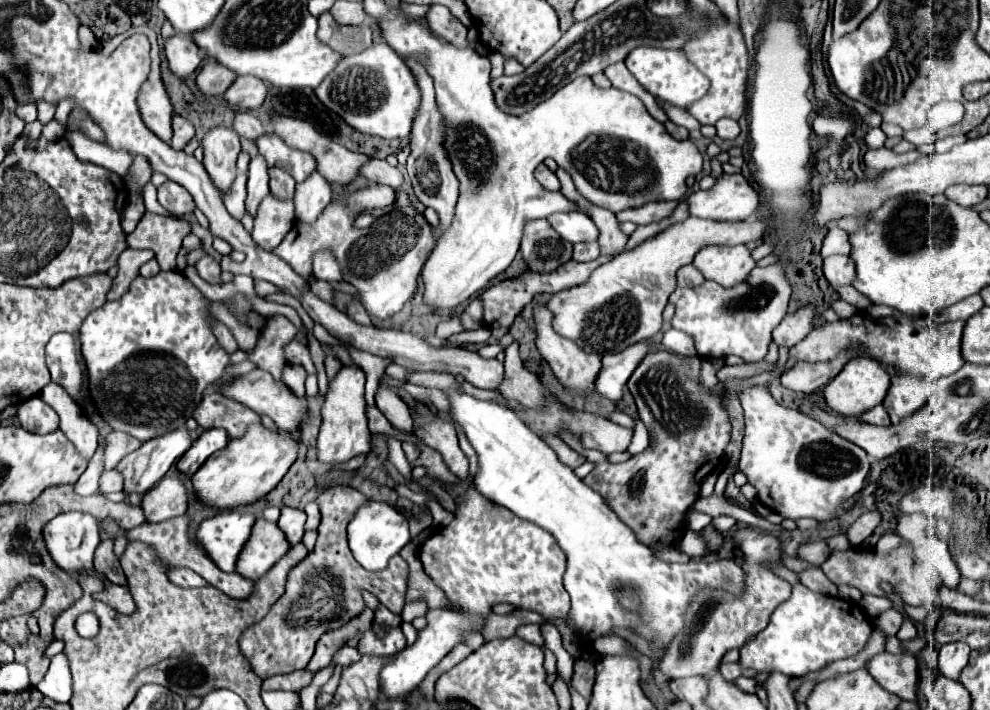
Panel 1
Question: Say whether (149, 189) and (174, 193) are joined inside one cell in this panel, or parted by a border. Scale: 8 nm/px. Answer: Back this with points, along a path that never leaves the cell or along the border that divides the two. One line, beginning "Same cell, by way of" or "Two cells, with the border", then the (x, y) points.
Two cells, with the border (158, 187), (158, 202), (160, 202), (160, 204), (166, 210), (168, 210), (168, 212), (170, 212), (170, 214), (173, 214), (174, 217)

